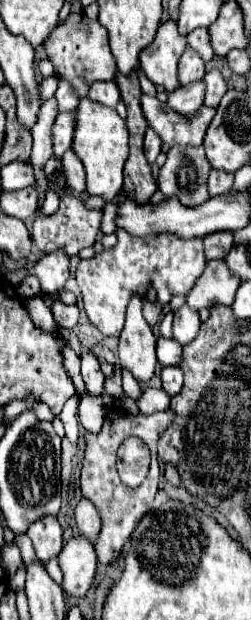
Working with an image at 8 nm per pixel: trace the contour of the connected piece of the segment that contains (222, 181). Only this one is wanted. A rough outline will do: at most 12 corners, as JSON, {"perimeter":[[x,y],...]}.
{"perimeter":[[211,169],[209,195],[229,193],[233,173]]}

